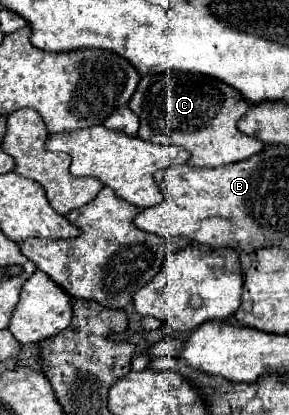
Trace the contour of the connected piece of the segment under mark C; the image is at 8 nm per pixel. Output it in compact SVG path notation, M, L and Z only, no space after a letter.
M160 72L144 76L132 94L128 108L140 118L138 138L154 144L174 144L190 152L188 166L222 166L242 162L258 154L264 144L258 138L246 136L236 128L236 122L248 112L246 98L232 86L196 76L194 72Z

